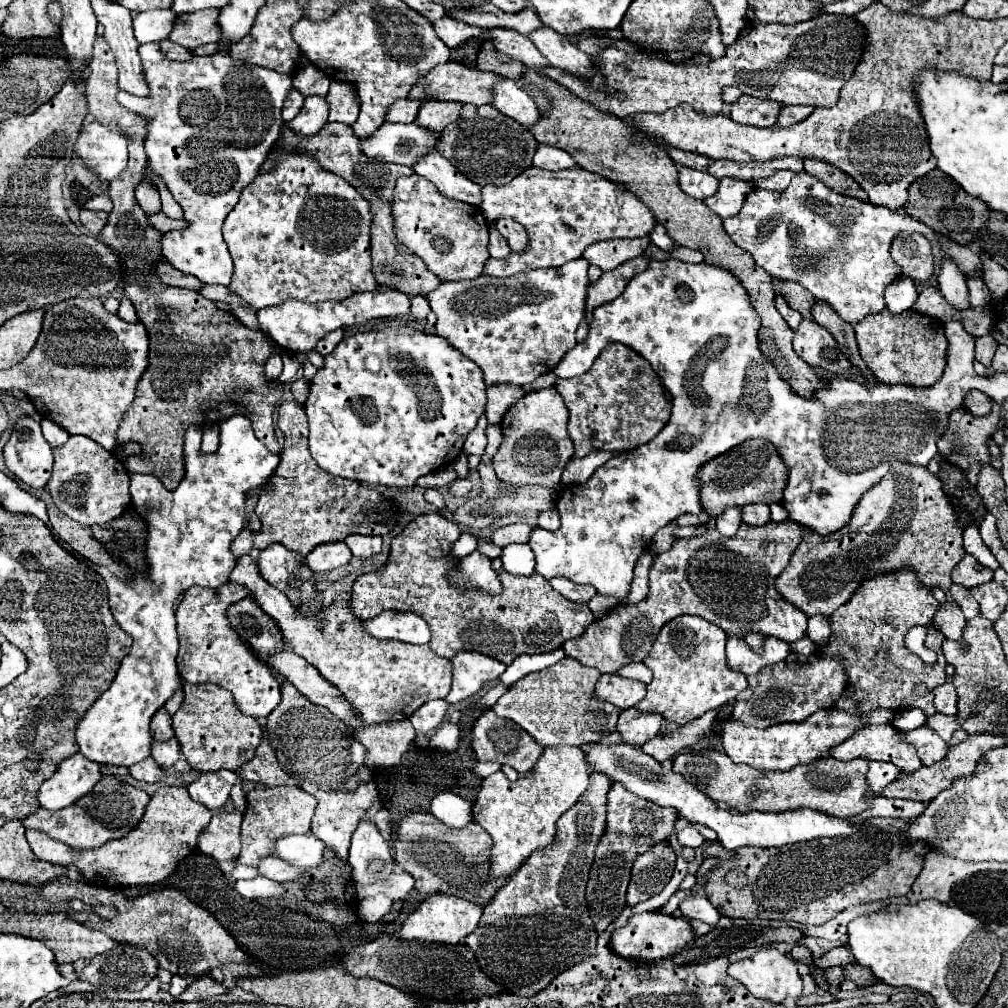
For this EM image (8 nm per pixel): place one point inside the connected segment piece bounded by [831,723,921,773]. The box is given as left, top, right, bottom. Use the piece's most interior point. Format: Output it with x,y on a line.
881,742

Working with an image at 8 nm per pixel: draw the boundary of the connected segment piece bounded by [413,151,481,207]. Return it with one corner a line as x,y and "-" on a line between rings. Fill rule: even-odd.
437,151
425,155
419,159
419,163
413,169
417,175
429,179
445,197
463,201
475,207
481,205
481,187
467,177
463,177
445,157
441,157

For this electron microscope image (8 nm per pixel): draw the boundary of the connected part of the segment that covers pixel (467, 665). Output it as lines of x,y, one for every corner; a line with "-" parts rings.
459,651
453,659
453,687
447,695
449,703
459,703
475,695
487,681
495,681
505,665
477,651

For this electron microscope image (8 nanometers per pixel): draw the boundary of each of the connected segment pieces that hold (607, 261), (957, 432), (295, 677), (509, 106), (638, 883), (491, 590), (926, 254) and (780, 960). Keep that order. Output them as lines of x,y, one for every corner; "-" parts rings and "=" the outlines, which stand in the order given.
639,237
639,239
619,239
619,241
599,241
599,243
593,243
589,245
585,251
583,251
583,259
589,261
589,265
597,265
601,267
603,271
613,271
615,267
623,265
625,261
641,255
645,249
647,249
647,237
=
993,401
993,408
989,415
975,417
975,415
969,415
967,407
957,407
949,415
949,425
945,427
943,435
937,439
939,455
943,455
951,465
959,467
965,473
967,481
971,481
973,487
977,487
977,475
979,475
981,467
991,463
991,453
987,451
987,439
993,437
1000,422
1000,406
995,401
=
287,649
283,653
271,655
267,663
271,663
271,667
279,675
291,681
299,689
299,693
303,693
311,703
327,707
335,717
339,717
341,721
345,721
355,729
365,727
365,723
359,723
359,719
351,715
351,707
347,707
347,699
343,699
343,695
339,695
339,691
335,691
335,687
331,687
327,679
321,679
321,675
303,657
=
503,79
495,85
493,93
495,93
493,105
503,115
509,115
511,119
515,119
517,123
521,123
527,129
531,129
539,121
539,117
541,117
539,109
535,107
533,99
525,93
525,89
521,89
517,85
517,81
=
657,843
647,853
639,855
631,869
627,905
633,907
661,893
673,875
673,867
675,867
675,853
667,843
=
477,551
457,559
455,565
447,571
447,579
457,589
475,587
487,595
501,595
499,573
491,569
489,557
=
899,233
891,243
891,257
909,279
927,281
933,275
931,245
919,233
=
759,949
753,957
731,963
729,975
733,979
737,979
739,983
743,983
751,991
751,995
755,995
759,999
769,999
773,1003
783,1003
787,997
797,999
801,995
801,989
803,989
801,977
797,973
797,961
779,953
777,949

